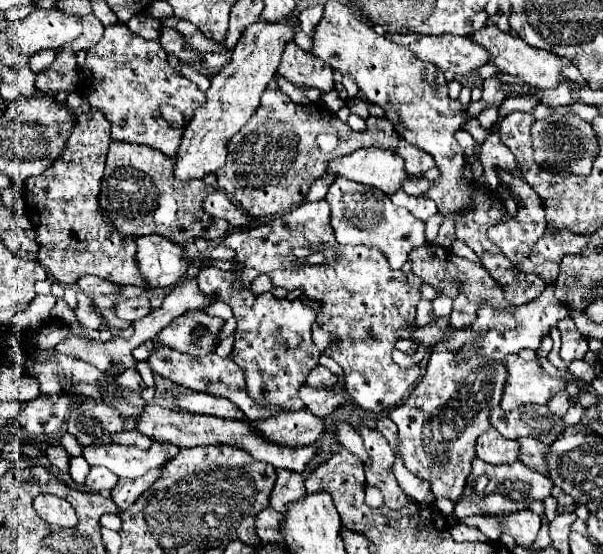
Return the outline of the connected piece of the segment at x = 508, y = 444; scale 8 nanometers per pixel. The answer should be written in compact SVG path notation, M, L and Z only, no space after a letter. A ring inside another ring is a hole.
M493 427L477 439L477 457L483 461L489 461L493 465L503 465L515 461L517 455L519 455L519 441L503 437Z

